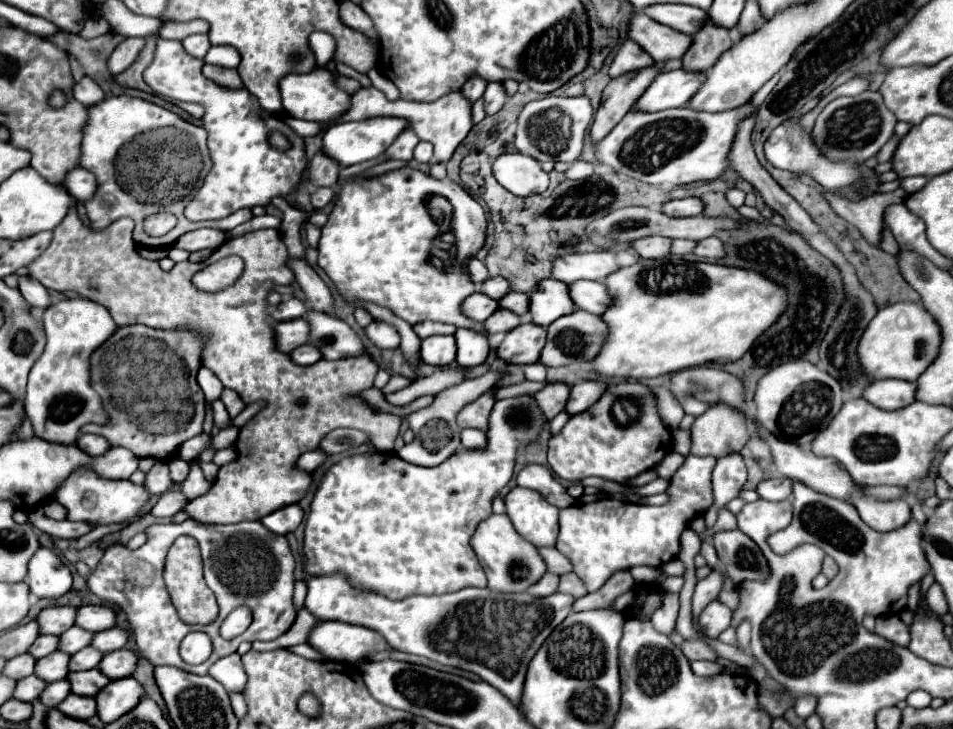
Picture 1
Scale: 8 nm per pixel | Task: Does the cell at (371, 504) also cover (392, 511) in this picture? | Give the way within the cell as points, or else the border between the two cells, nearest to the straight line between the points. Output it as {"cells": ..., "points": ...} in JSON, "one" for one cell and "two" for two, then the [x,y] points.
{"cells":"one","points":[[383,514]]}

